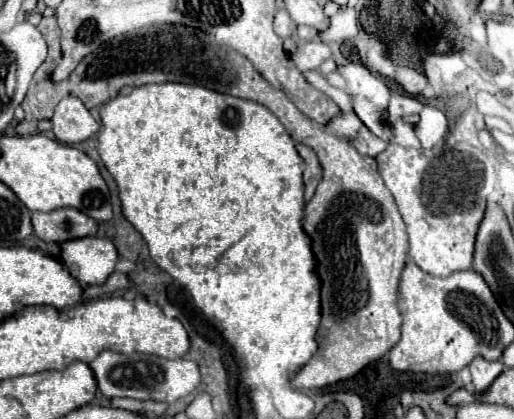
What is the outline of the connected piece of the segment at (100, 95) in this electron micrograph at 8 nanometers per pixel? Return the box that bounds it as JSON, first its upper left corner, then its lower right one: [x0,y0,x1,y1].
[16,28,408,388]

